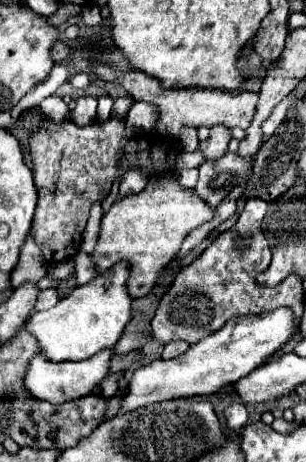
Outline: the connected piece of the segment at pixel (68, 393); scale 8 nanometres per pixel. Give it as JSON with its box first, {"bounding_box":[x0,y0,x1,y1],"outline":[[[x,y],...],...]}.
{"bounding_box":[22,353,112,405],"outline":[[[38,353],[28,363],[28,369],[22,379],[22,387],[36,401],[46,401],[52,405],[64,405],[68,401],[76,401],[76,399],[92,393],[92,389],[98,387],[100,381],[106,377],[108,367],[110,367],[110,355],[112,353],[96,353],[96,357],[92,357],[92,361],[80,361],[76,365],[72,365],[72,363],[48,365],[48,361],[44,361]]]}

